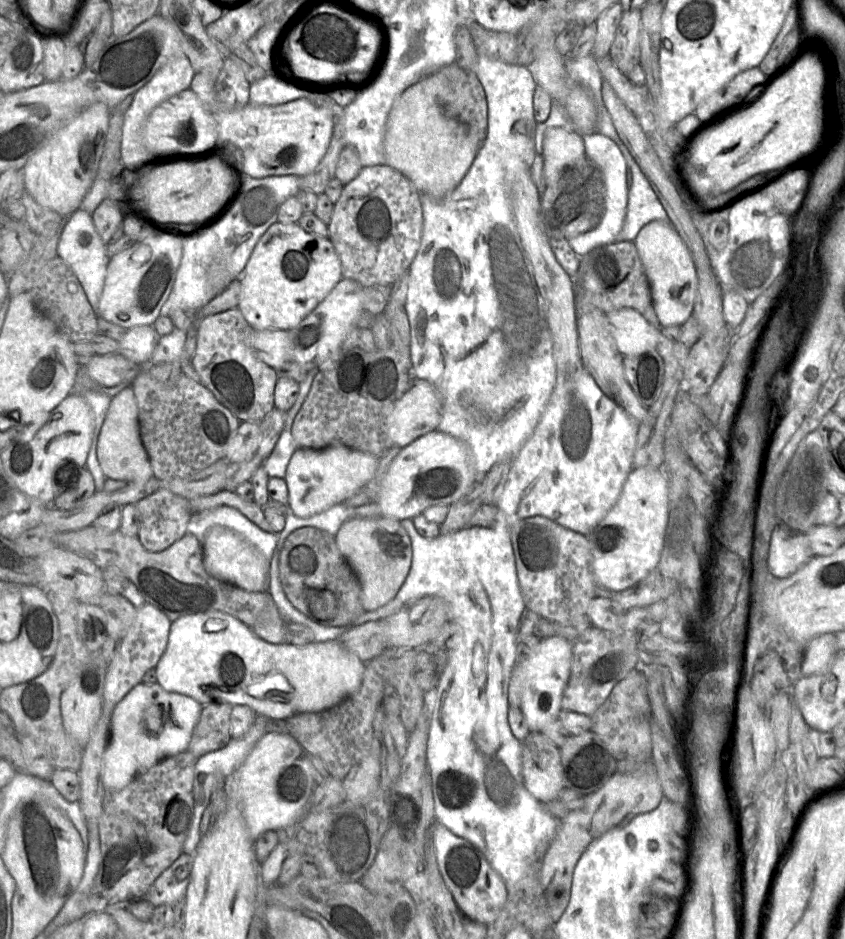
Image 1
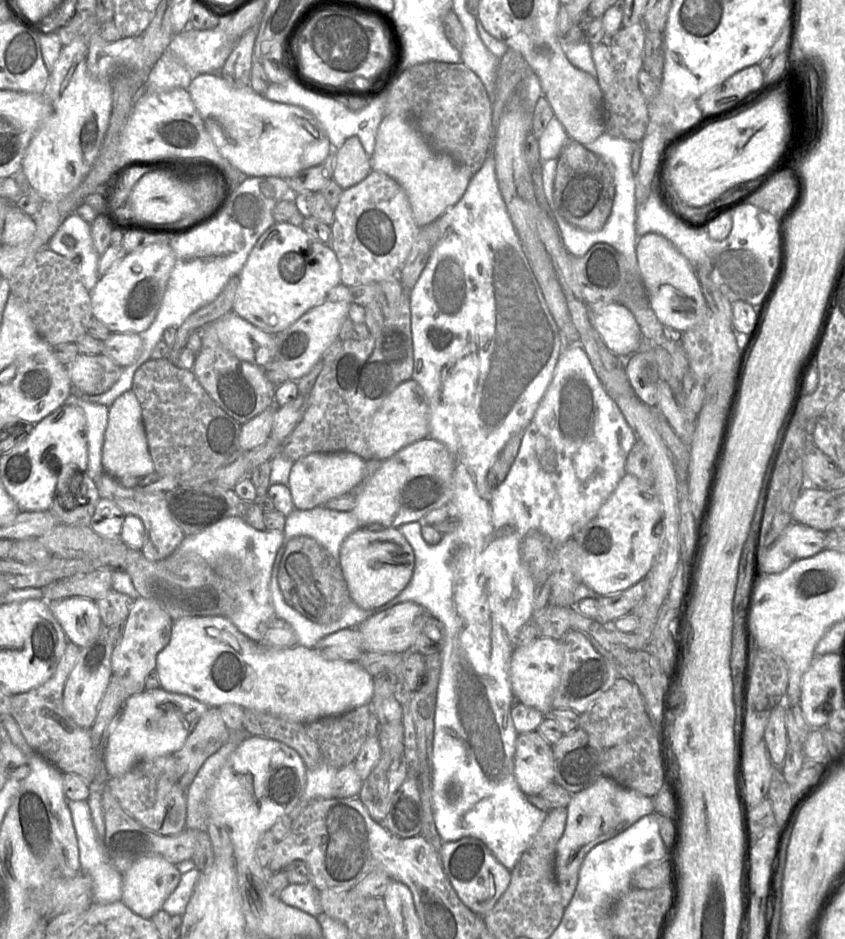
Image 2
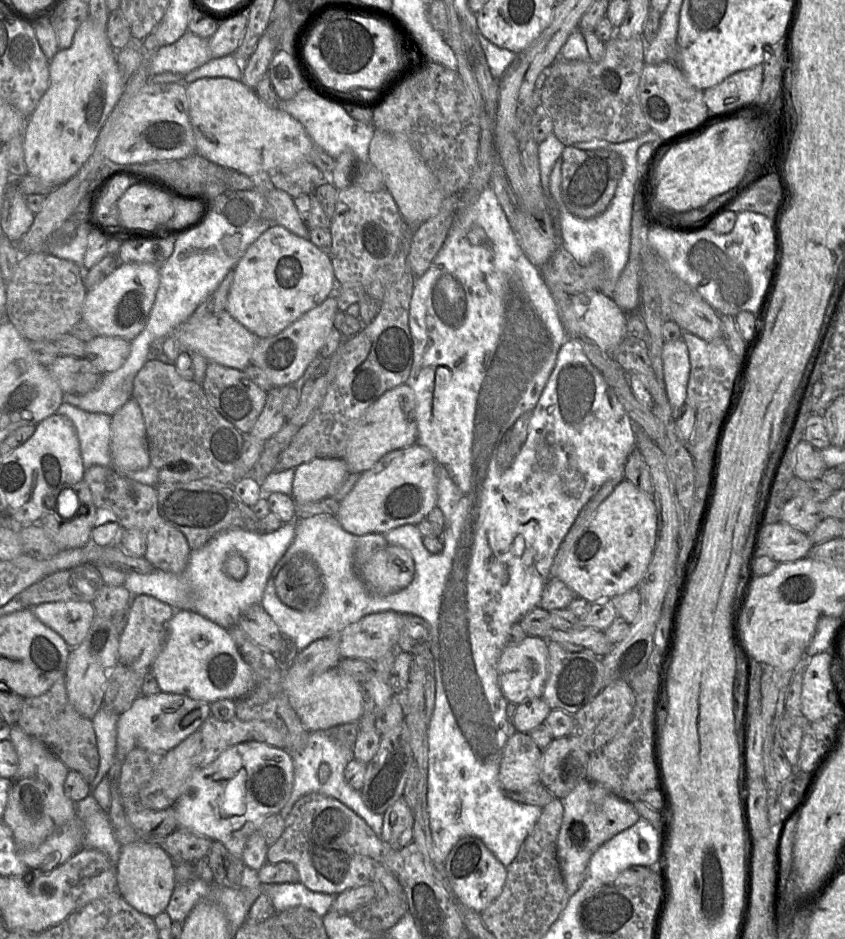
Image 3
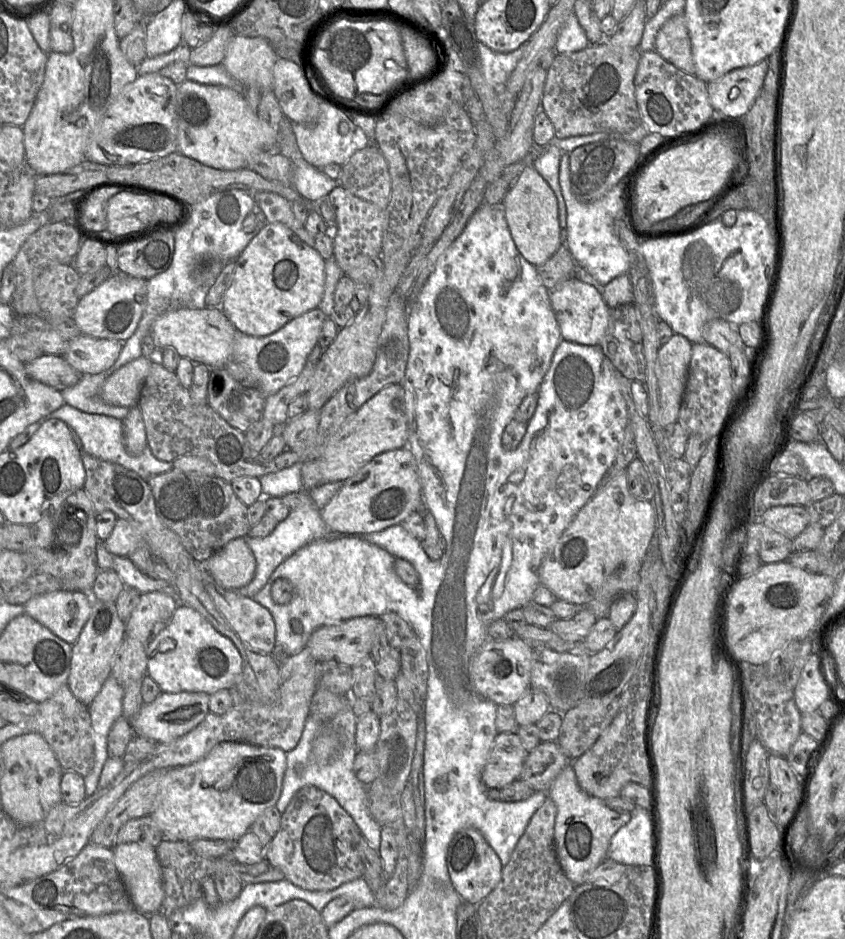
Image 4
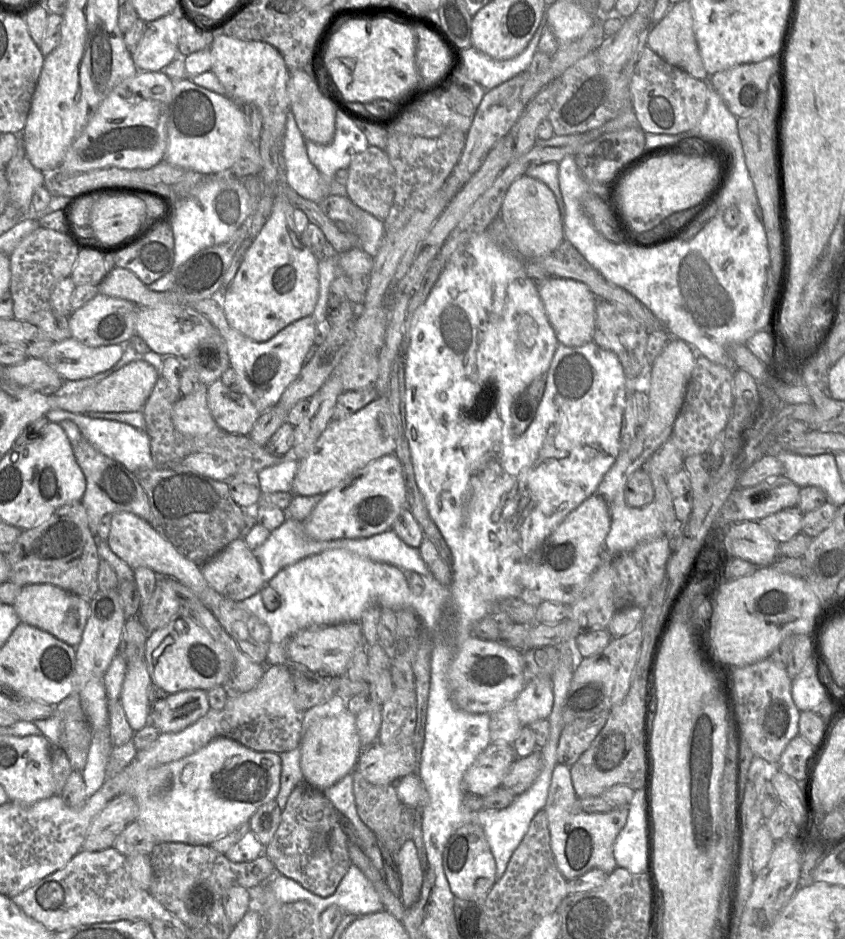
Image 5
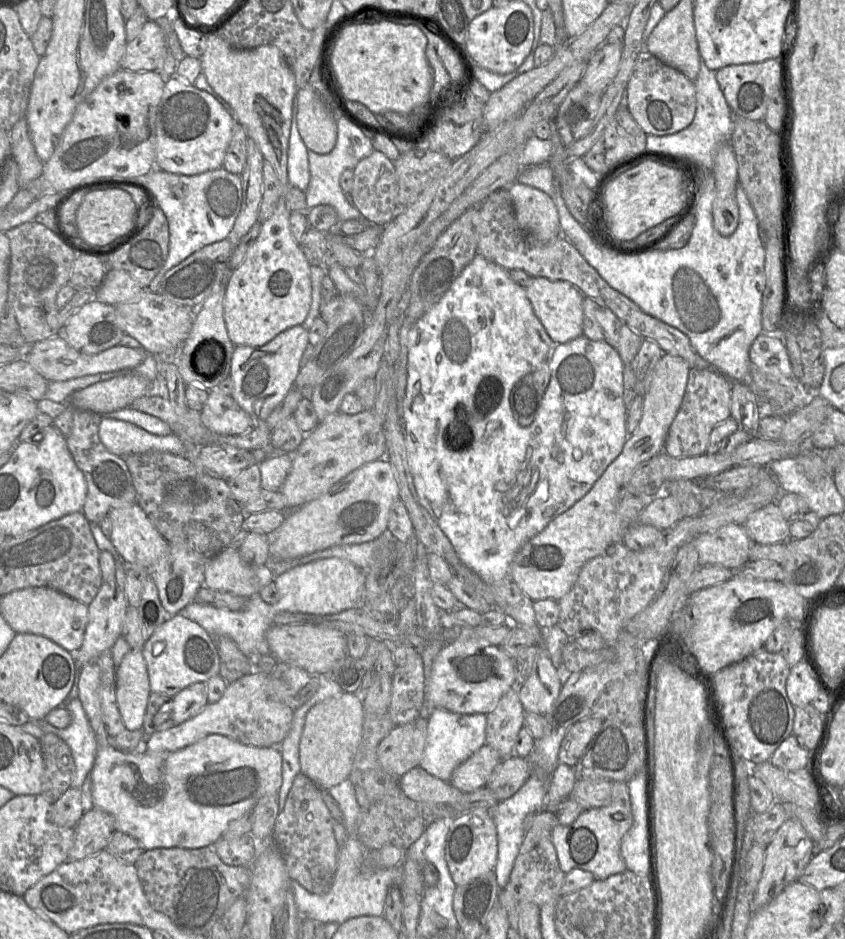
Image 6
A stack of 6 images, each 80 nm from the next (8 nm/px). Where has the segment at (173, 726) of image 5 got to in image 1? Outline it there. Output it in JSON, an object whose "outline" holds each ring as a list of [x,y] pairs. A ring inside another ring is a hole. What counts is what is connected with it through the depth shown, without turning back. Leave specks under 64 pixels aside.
{"outline":[[[159,683],[134,686],[112,712],[102,756],[105,789],[120,790],[166,757],[187,750],[202,705],[189,696],[164,690]]]}

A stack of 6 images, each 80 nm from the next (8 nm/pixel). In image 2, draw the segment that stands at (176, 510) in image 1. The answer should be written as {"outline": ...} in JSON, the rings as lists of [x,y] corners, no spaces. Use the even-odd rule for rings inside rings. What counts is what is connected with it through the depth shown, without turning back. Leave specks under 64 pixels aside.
{"outline":[[[104,473],[95,483],[99,499],[108,499],[118,506],[125,515],[139,518],[144,527],[144,544],[141,552],[150,561],[162,560],[170,556],[182,543],[185,535],[172,520],[165,498],[165,492],[148,493],[139,487],[125,488],[119,480]]]}

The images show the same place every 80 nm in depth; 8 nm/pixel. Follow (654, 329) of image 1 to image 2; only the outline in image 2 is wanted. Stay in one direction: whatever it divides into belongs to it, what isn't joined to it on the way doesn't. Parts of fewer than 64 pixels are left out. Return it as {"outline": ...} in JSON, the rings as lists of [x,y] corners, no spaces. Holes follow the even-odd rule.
{"outline":[[[617,303],[589,306],[591,323],[605,346],[620,357],[633,354],[640,344],[641,330],[632,312]]]}

